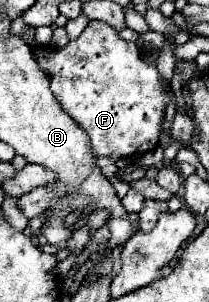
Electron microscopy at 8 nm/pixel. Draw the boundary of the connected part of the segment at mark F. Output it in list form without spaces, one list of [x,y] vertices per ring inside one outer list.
[[[89,21],[85,31],[75,41],[69,41],[63,49],[53,51],[49,47],[33,47],[33,55],[39,67],[49,73],[51,91],[55,93],[59,105],[63,105],[63,111],[67,111],[71,119],[89,135],[95,155],[129,157],[157,147],[163,113],[167,103],[173,99],[173,91],[171,87],[163,87],[157,63],[147,63],[137,43],[123,41],[117,29],[103,25],[103,21]]]

